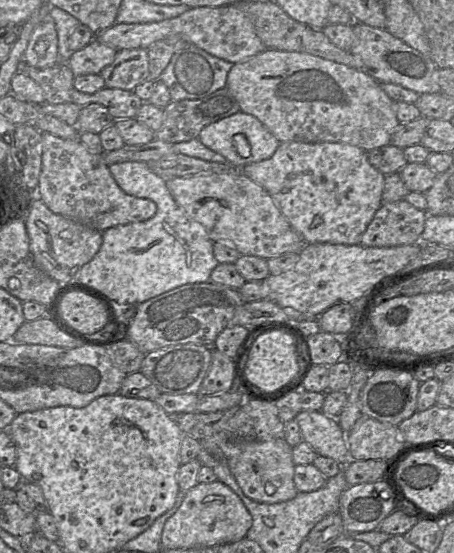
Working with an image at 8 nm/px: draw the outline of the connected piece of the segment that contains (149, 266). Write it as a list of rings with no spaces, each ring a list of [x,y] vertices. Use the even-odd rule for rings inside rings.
[[[123,162],[109,166],[118,186],[128,195],[155,202],[155,215],[141,222],[117,225],[102,232],[103,242],[99,252],[85,264],[75,279],[106,294],[117,303],[140,304],[185,284],[203,283],[211,280],[213,270],[220,264],[214,256],[214,242],[205,228],[176,203],[166,181],[155,174],[146,162]]]

